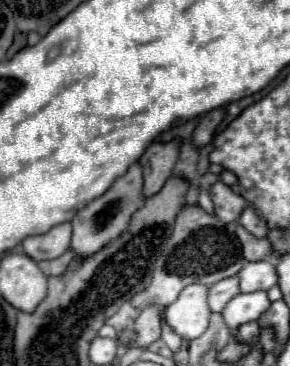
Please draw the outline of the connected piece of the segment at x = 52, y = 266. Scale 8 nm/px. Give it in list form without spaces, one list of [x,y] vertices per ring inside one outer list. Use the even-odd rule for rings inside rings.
[[[69,249],[69,251],[65,251],[61,257],[57,257],[57,259],[51,259],[51,261],[41,261],[39,263],[39,267],[41,267],[41,271],[45,273],[45,275],[61,275],[65,269],[67,269],[67,265],[69,265],[69,261],[75,257],[75,253],[73,253],[73,249]]]

